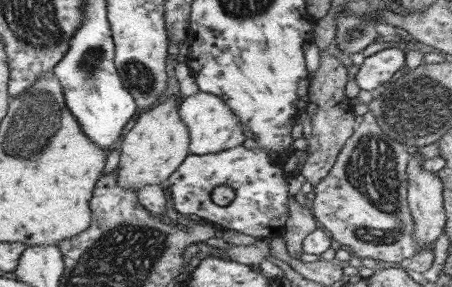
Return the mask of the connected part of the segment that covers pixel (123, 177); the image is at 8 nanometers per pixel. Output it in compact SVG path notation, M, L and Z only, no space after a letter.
M176 94L164 97L155 107L146 109L129 133L122 138L118 177L116 177L118 185L124 188L130 187L135 192L146 185L161 185L190 155L190 133L179 113L182 99L182 96L178 97Z

